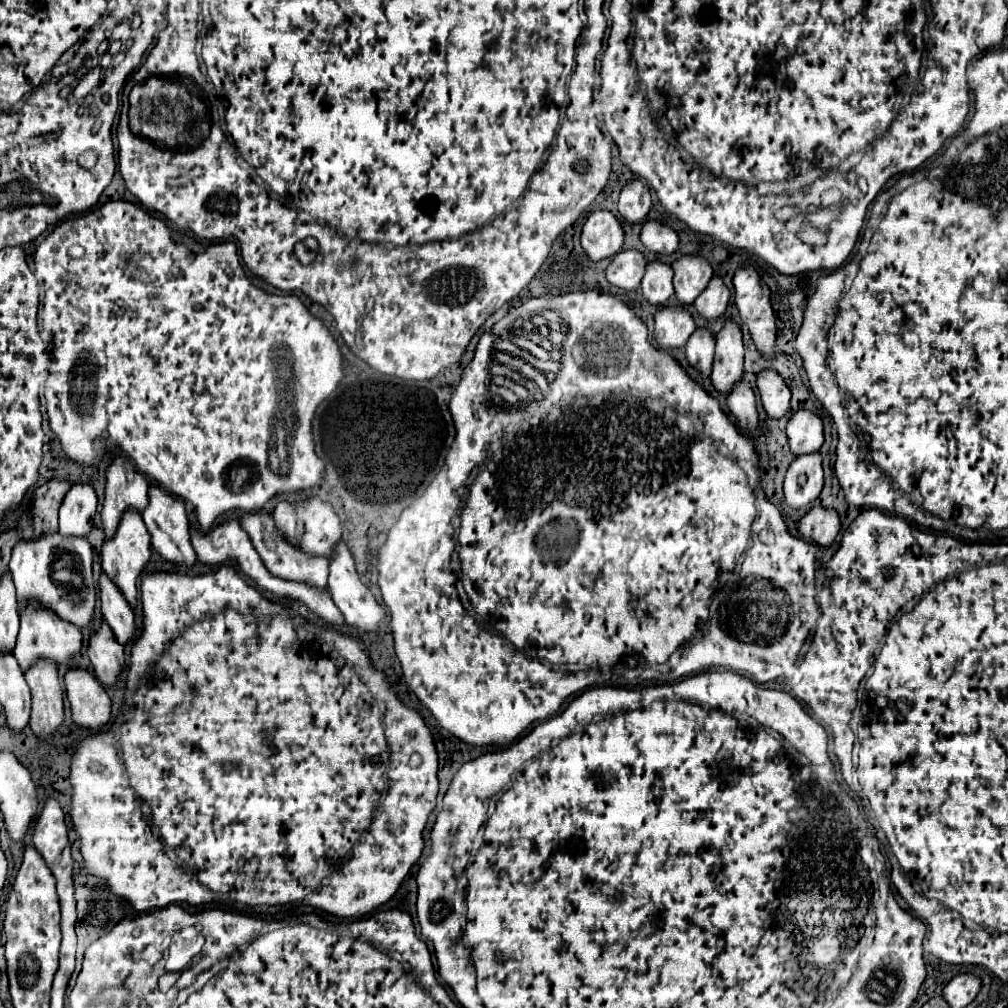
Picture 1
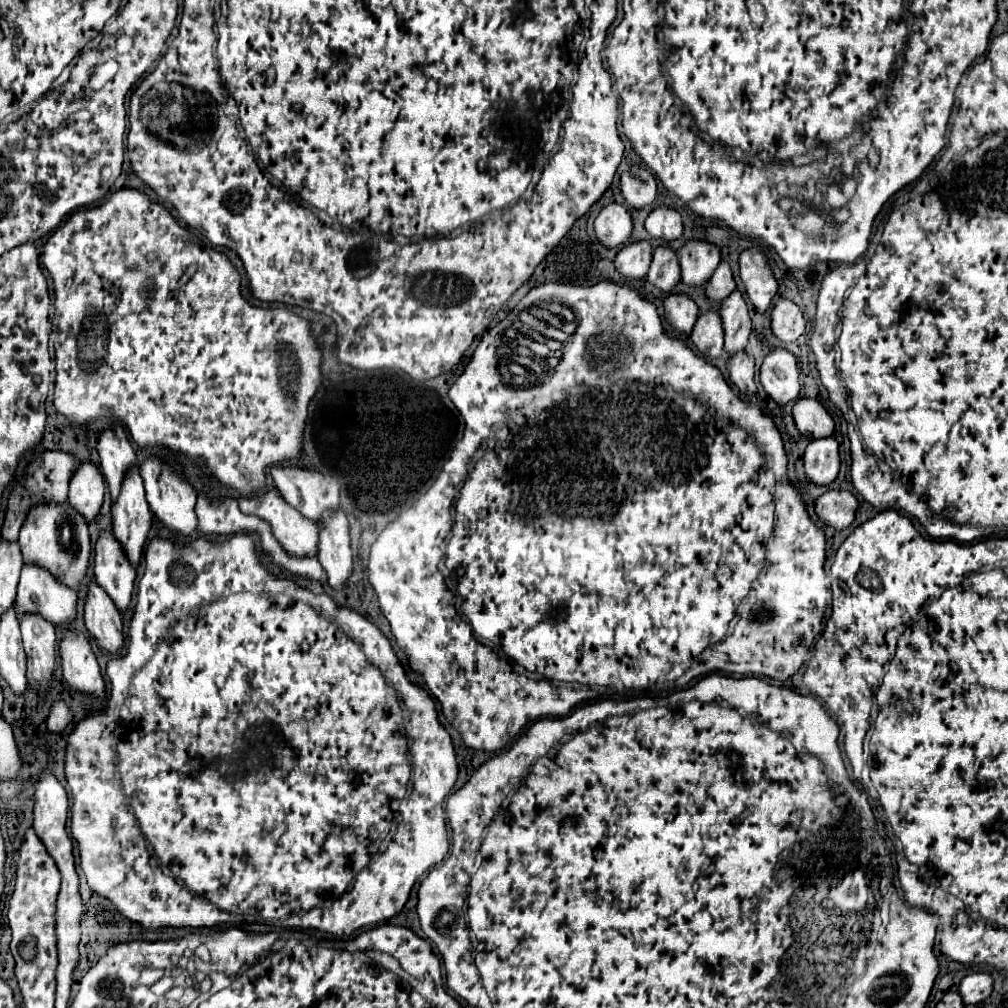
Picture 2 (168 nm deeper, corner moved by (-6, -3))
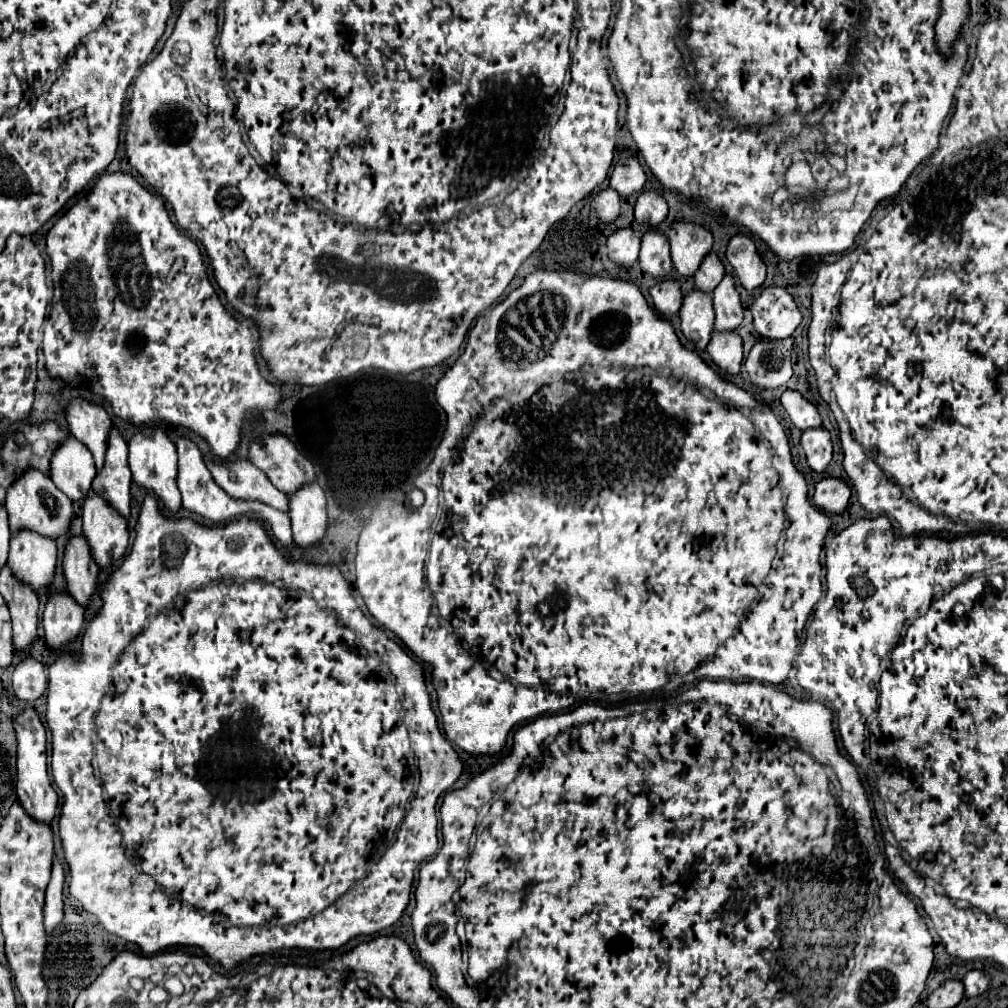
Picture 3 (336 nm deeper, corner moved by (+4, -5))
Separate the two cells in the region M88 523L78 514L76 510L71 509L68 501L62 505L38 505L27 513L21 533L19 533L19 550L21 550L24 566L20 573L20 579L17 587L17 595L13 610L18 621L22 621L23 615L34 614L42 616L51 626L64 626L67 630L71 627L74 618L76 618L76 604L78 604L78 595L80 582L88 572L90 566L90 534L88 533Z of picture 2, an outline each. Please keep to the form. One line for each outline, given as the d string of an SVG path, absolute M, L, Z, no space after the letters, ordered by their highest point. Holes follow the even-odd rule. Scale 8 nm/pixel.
M68 501L62 505L38 505L27 513L17 543L25 565L46 570L55 581L62 581L63 585L78 593L80 582L90 566L92 546L88 532L88 523L81 514L71 509Z
M32 565L22 567L13 606L18 621L22 621L23 615L34 614L42 616L51 626L64 626L67 630L76 618L76 604L78 604L78 595L75 590L63 585L62 581L55 581L46 570Z

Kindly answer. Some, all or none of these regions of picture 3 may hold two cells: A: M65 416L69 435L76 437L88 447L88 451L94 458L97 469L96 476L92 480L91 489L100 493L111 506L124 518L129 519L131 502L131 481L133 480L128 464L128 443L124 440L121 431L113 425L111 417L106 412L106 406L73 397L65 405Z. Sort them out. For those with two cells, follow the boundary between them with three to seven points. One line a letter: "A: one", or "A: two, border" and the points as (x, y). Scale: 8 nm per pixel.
A: two, border (112, 424), (107, 433), (103, 463), (97, 470)

